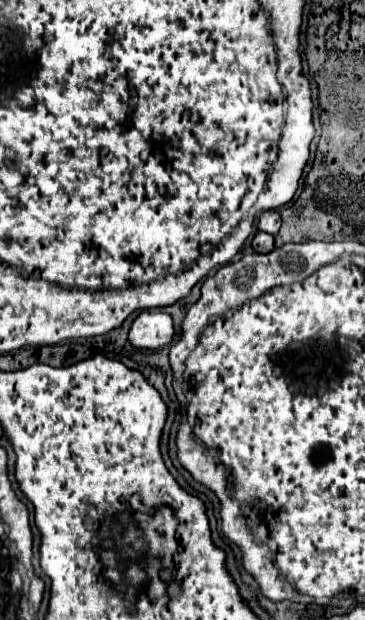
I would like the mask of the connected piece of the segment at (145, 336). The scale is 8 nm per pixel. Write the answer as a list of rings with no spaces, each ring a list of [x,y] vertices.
[[[141,312],[129,330],[129,342],[137,348],[163,348],[175,338],[173,318],[165,312]]]

